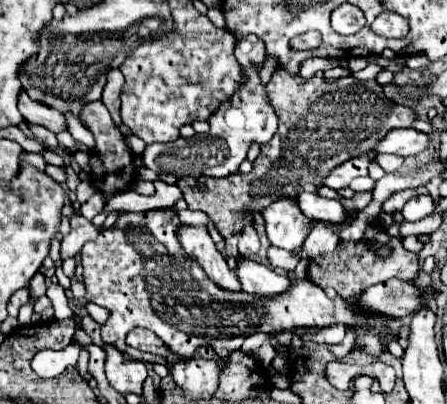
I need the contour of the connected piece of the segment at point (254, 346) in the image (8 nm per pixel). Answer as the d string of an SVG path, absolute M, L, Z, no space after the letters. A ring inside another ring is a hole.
M258 332L247 337L240 350L244 353L255 355L265 341L269 341L273 346L276 346L278 343L275 337Z

